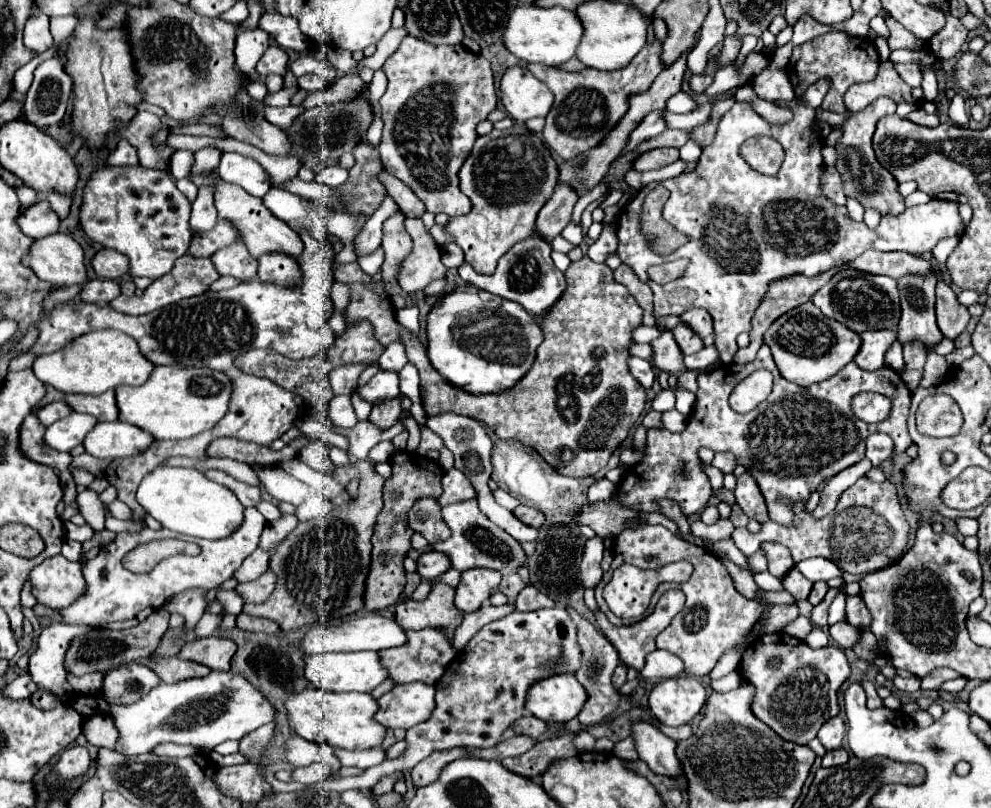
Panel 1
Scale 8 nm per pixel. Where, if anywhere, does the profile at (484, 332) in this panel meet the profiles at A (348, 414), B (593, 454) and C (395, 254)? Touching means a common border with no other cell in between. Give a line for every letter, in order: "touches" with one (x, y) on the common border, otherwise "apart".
A: apart
B: touches (487, 393)
C: apart

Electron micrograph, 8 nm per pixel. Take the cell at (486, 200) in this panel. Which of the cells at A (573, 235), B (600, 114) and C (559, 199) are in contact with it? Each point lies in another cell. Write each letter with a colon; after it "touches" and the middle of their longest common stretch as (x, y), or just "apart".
A: apart
B: touches (547, 146)
C: touches (542, 207)

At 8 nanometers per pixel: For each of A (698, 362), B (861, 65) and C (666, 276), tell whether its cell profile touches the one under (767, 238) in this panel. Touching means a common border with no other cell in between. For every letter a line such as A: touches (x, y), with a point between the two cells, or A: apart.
A: touches (717, 350)
B: touches (814, 83)
C: touches (671, 280)

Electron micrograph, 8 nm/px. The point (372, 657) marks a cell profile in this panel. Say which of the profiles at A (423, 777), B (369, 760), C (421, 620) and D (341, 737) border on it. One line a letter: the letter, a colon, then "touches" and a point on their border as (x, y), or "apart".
A: apart
B: apart
C: apart
D: touches (340, 692)

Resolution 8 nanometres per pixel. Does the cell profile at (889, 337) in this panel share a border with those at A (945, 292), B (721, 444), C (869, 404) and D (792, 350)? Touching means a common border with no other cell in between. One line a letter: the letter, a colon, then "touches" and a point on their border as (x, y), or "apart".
A: apart
B: touches (866, 369)
C: apart
D: touches (860, 347)

